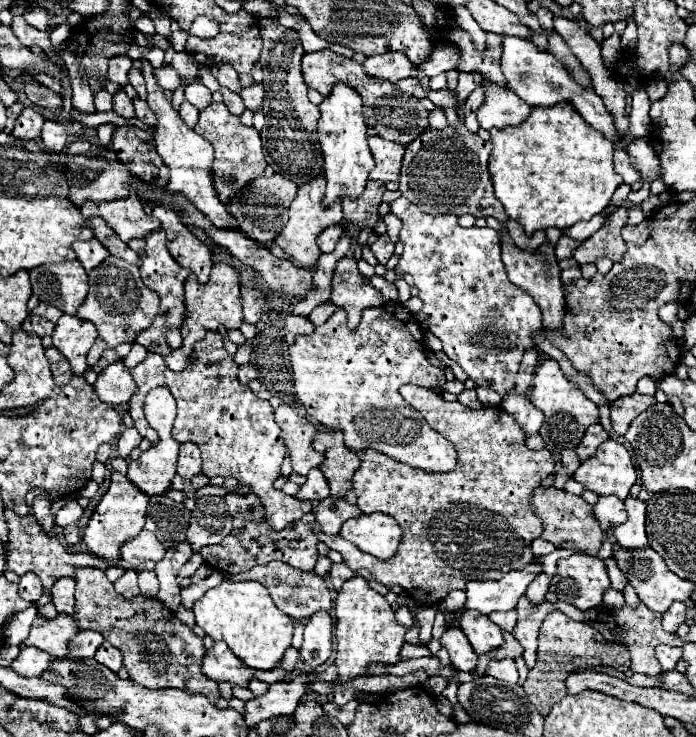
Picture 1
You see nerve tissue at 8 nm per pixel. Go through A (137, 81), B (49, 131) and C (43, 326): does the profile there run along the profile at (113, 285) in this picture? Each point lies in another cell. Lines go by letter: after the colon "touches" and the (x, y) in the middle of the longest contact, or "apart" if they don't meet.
A: apart
B: apart
C: apart

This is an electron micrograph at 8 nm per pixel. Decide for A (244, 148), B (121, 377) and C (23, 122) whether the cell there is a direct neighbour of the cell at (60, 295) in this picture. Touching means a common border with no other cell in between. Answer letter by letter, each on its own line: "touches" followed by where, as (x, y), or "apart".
A: apart
B: apart
C: apart

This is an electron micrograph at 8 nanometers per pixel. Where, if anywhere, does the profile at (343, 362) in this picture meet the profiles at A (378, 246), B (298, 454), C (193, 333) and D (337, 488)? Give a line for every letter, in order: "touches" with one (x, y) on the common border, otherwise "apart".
A: apart
B: touches (313, 421)
C: apart
D: touches (343, 439)

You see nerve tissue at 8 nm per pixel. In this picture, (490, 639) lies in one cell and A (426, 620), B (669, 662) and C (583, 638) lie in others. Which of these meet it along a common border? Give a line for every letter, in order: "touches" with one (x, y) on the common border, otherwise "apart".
A: apart
B: apart
C: apart

